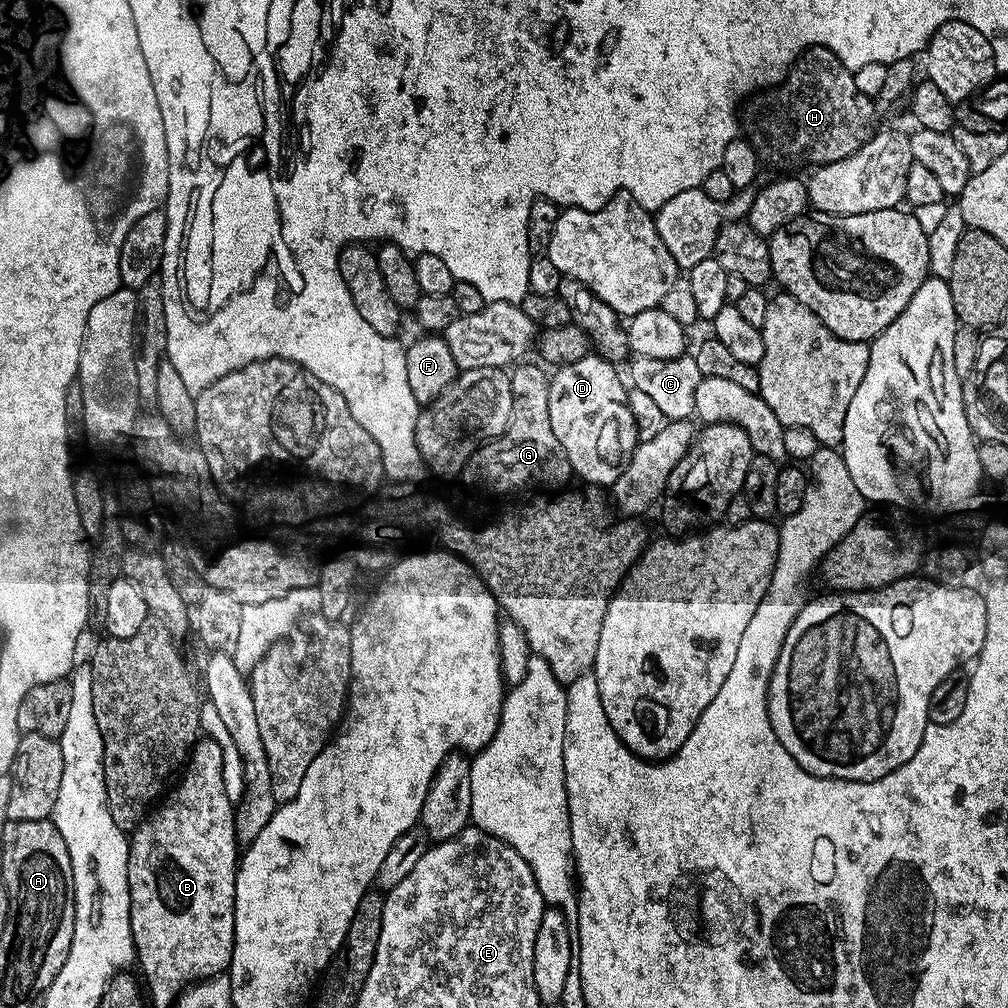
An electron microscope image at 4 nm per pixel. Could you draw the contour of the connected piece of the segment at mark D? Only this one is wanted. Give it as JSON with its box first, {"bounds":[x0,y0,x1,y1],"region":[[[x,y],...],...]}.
{"bounds":[548,354,638,486],"region":[[[589,354],[576,362],[557,367],[548,381],[550,430],[566,454],[573,473],[588,484],[610,486],[620,477],[620,469],[638,443],[638,421],[628,409],[628,388],[620,381],[614,364],[599,354]]]}

